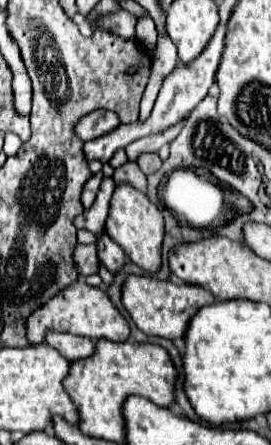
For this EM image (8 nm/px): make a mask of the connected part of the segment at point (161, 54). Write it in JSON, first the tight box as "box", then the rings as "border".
{"box":[140,32,178,120],"border":[[[166,32],[158,36],[152,58],[154,58],[154,68],[152,68],[152,76],[148,80],[148,86],[146,86],[146,92],[144,92],[144,98],[142,98],[140,120],[142,118],[146,120],[150,116],[150,110],[154,106],[154,100],[158,96],[158,90],[160,90],[160,84],[162,84],[164,76],[178,64],[178,54],[176,54],[174,42],[168,38]]]}

